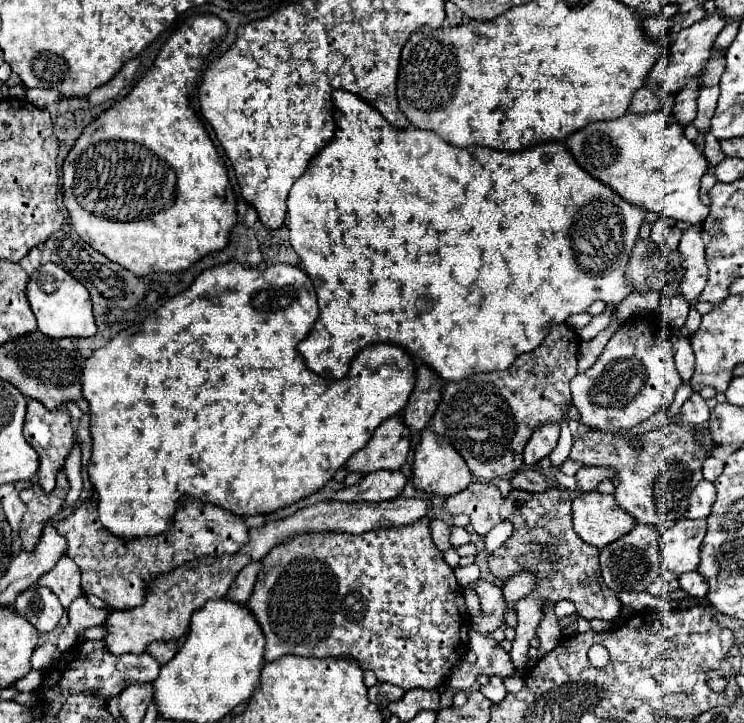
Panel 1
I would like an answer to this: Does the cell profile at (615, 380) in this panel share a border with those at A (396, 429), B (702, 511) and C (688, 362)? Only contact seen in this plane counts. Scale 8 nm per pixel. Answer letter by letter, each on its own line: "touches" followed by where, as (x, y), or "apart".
A: apart
B: apart
C: touches (674, 358)

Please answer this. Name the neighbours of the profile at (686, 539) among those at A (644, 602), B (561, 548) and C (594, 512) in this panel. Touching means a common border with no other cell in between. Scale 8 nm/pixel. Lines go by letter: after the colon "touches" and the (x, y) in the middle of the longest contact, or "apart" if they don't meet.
A: apart
B: apart
C: apart

